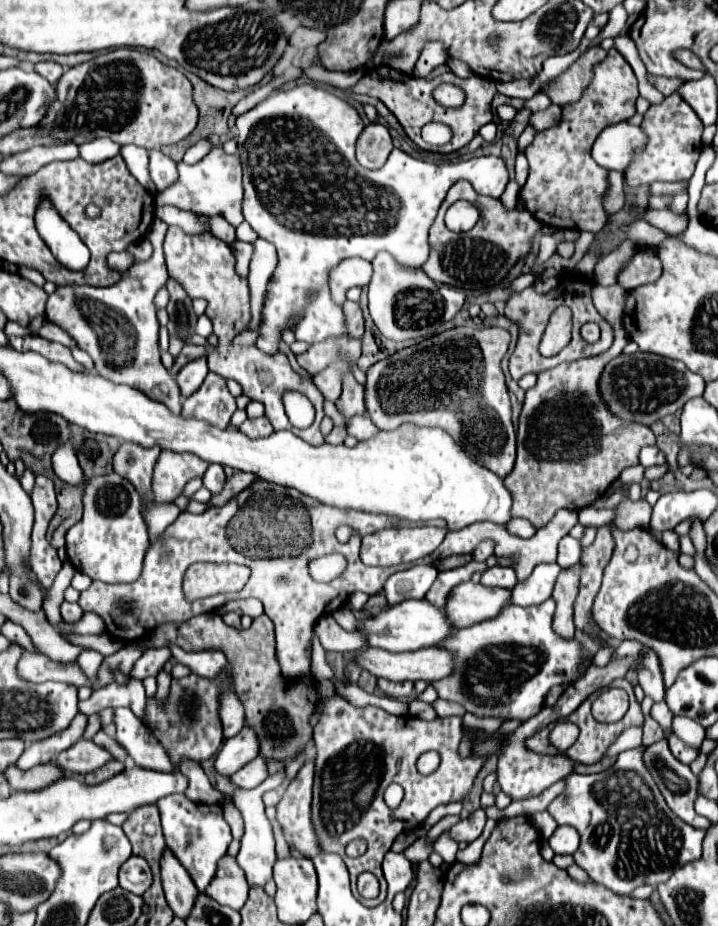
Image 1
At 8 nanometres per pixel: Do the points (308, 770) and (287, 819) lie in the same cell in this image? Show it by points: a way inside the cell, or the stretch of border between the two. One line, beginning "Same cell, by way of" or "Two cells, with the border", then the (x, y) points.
Same cell, by way of (297, 795)

